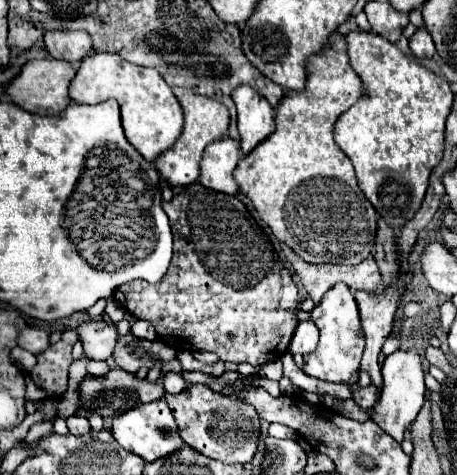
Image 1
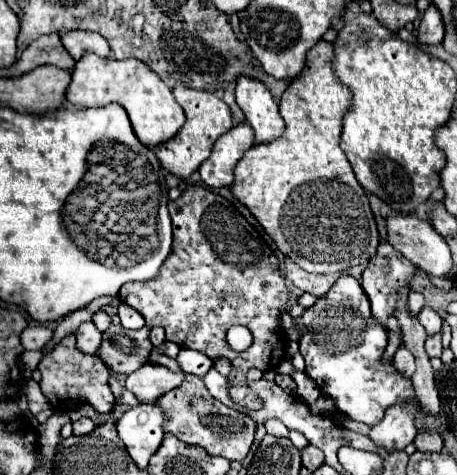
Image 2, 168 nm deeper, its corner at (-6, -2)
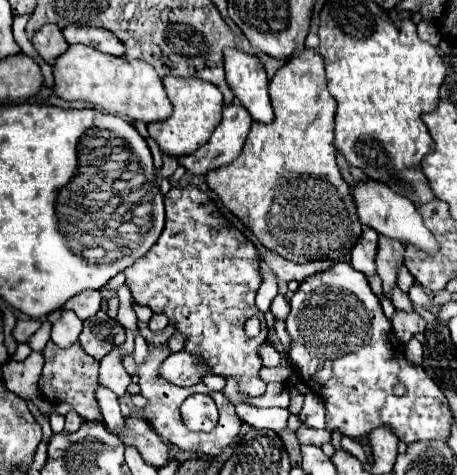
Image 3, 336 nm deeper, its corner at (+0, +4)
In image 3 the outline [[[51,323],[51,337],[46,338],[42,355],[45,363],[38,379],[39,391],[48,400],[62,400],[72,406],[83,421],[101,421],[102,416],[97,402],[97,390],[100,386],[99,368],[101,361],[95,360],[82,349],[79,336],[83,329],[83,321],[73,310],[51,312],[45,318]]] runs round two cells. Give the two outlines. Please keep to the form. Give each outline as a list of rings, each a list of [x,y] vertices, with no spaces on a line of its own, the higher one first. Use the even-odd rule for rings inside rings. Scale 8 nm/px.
[[[73,310],[51,312],[45,318],[51,323],[51,337],[56,346],[66,349],[72,344],[79,343],[79,336],[83,329],[83,321]]]
[[[46,338],[42,355],[45,363],[41,376],[38,379],[39,391],[48,400],[62,400],[72,406],[74,411],[83,418],[83,421],[101,421],[102,416],[97,402],[97,390],[100,386],[99,368],[101,361],[95,360],[82,349],[79,343],[62,349],[50,338]]]

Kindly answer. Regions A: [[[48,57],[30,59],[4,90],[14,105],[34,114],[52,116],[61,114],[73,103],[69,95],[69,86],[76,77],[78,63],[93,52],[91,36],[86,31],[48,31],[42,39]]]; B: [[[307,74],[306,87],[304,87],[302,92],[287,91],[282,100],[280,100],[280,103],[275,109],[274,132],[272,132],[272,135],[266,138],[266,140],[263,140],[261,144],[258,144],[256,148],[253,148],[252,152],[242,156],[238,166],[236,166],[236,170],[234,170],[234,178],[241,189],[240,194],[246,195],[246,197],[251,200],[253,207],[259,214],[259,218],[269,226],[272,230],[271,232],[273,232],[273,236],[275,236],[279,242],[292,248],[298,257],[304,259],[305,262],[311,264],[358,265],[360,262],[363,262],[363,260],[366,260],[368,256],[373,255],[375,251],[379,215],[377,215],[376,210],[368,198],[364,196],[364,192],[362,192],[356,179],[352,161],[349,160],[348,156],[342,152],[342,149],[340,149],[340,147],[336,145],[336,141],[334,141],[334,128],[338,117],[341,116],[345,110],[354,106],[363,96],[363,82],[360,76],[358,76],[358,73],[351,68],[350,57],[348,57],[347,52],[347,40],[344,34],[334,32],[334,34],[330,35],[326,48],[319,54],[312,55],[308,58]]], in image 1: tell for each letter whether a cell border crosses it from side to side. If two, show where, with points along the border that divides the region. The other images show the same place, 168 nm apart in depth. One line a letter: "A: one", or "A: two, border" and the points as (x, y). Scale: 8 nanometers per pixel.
A: two, border (48, 58), (64, 59), (77, 64)
B: one

